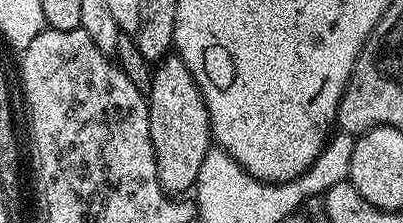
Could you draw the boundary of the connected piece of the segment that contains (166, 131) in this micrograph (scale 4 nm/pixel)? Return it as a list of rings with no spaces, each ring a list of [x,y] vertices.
[[[178,54],[164,56],[154,68],[147,109],[149,138],[153,142],[157,162],[157,178],[168,194],[187,194],[194,189],[201,162],[205,162],[205,154],[213,147],[211,119],[193,74],[189,74],[185,62]]]

